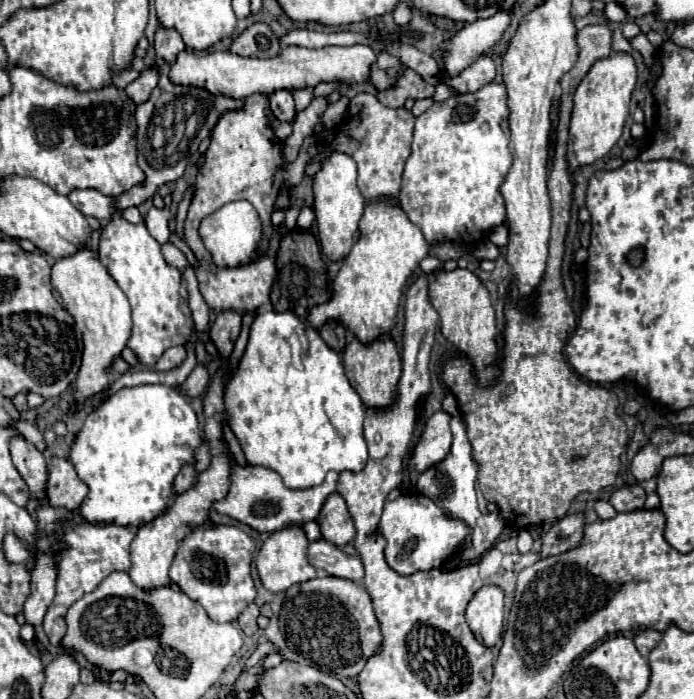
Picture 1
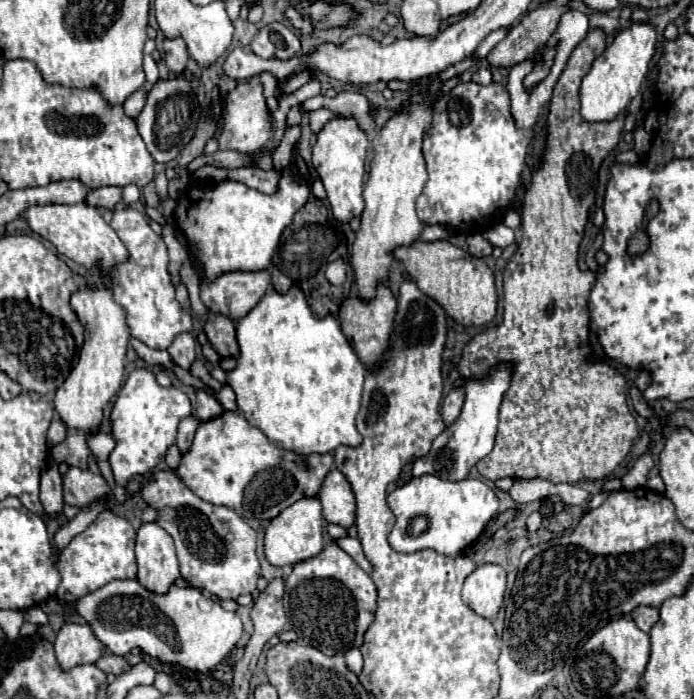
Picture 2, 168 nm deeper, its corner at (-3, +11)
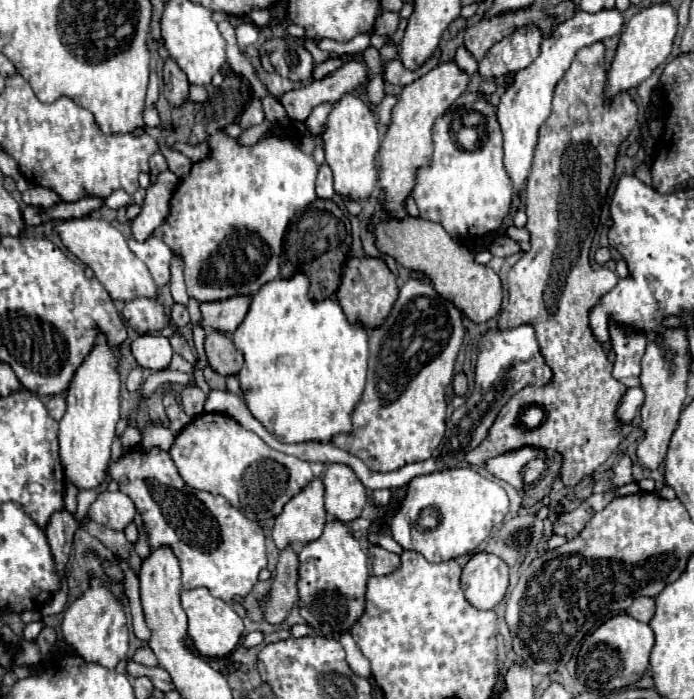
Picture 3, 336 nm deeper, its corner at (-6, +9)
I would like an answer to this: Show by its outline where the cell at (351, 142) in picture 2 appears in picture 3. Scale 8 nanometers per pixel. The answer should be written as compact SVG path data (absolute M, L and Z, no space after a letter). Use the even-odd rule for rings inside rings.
M346 93L330 111L326 121L326 131L322 133L326 163L334 173L334 191L344 201L366 199L376 187L374 155L380 145L380 135L376 129L376 119L368 105L358 97Z

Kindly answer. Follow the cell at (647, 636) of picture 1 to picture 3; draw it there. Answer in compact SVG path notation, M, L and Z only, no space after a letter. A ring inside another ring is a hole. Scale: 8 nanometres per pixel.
M638 597L628 609L628 613L642 623L650 623L650 619L654 617L654 611L656 611L656 603L652 597Z

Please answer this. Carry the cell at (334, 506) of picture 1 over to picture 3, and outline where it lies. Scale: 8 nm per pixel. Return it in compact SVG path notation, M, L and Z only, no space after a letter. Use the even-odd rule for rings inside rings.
M332 463L324 471L326 513L340 523L350 523L360 517L368 497L364 485L346 465Z

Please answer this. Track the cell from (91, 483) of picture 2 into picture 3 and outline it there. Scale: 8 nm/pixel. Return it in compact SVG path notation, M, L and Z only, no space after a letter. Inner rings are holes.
M104 491L90 505L88 517L100 525L122 531L134 519L136 507L128 495L122 491Z

